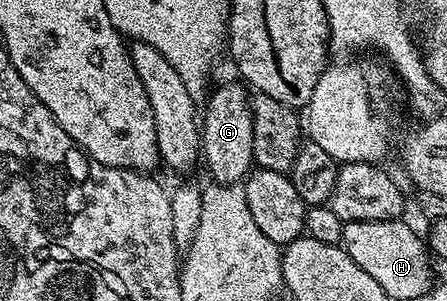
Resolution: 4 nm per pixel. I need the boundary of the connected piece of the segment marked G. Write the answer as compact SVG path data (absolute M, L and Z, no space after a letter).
M243 83L224 84L221 88L211 89L202 112L200 150L203 163L208 163L208 176L218 183L241 183L253 171L254 118L250 92Z

